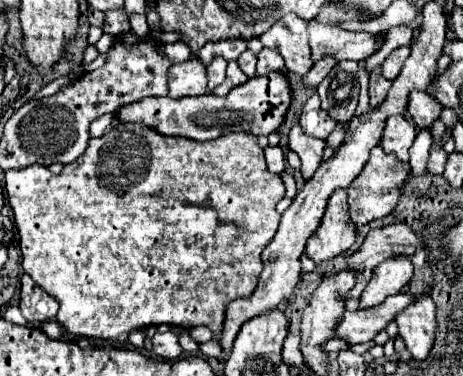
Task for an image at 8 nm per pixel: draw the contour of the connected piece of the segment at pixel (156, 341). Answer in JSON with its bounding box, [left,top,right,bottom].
[151,331,183,359]

